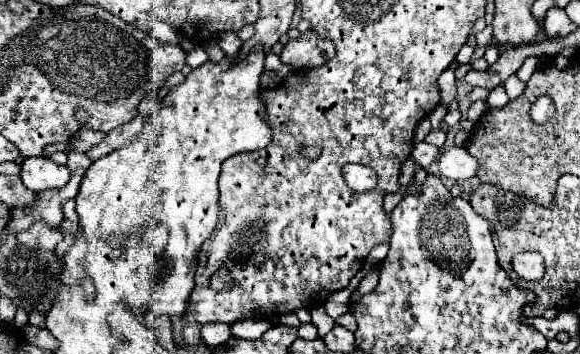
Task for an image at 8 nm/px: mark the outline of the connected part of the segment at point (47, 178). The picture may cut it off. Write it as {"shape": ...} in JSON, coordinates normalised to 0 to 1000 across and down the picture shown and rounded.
{"shape":[[[45,446],[34,480],[38,514],[59,542],[103,537],[121,508],[121,475],[90,458],[86,446]]]}

